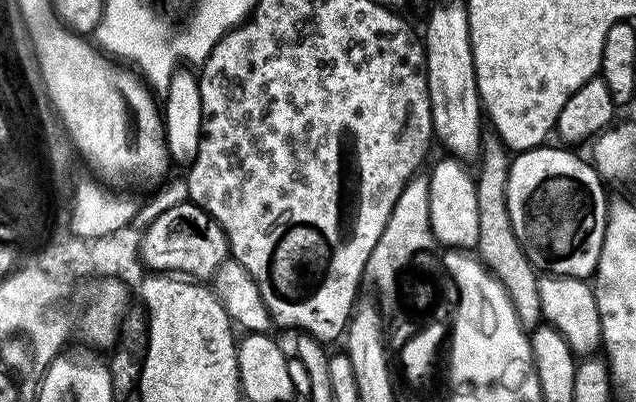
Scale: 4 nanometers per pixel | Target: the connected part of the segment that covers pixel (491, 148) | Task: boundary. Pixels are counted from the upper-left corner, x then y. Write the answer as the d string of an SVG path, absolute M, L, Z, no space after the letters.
M491 134L484 135L481 141L481 155L479 172L475 176L475 189L477 190L477 222L479 223L478 253L493 275L503 280L507 291L511 293L516 305L535 304L539 290L540 277L535 274L531 265L528 249L517 238L513 230L513 222L509 218L507 205L507 179L513 159L512 153L507 153L507 148Z

